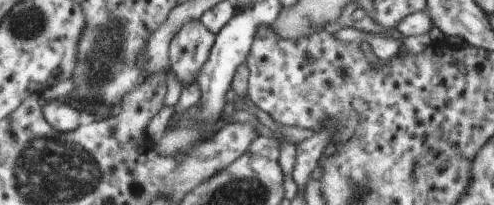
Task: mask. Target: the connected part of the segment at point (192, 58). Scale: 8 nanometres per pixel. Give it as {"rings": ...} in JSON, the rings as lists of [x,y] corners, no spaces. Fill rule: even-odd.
{"rings":[[[198,19],[190,21],[172,37],[169,45],[170,68],[181,87],[197,83],[197,77],[210,55],[215,35]]]}

